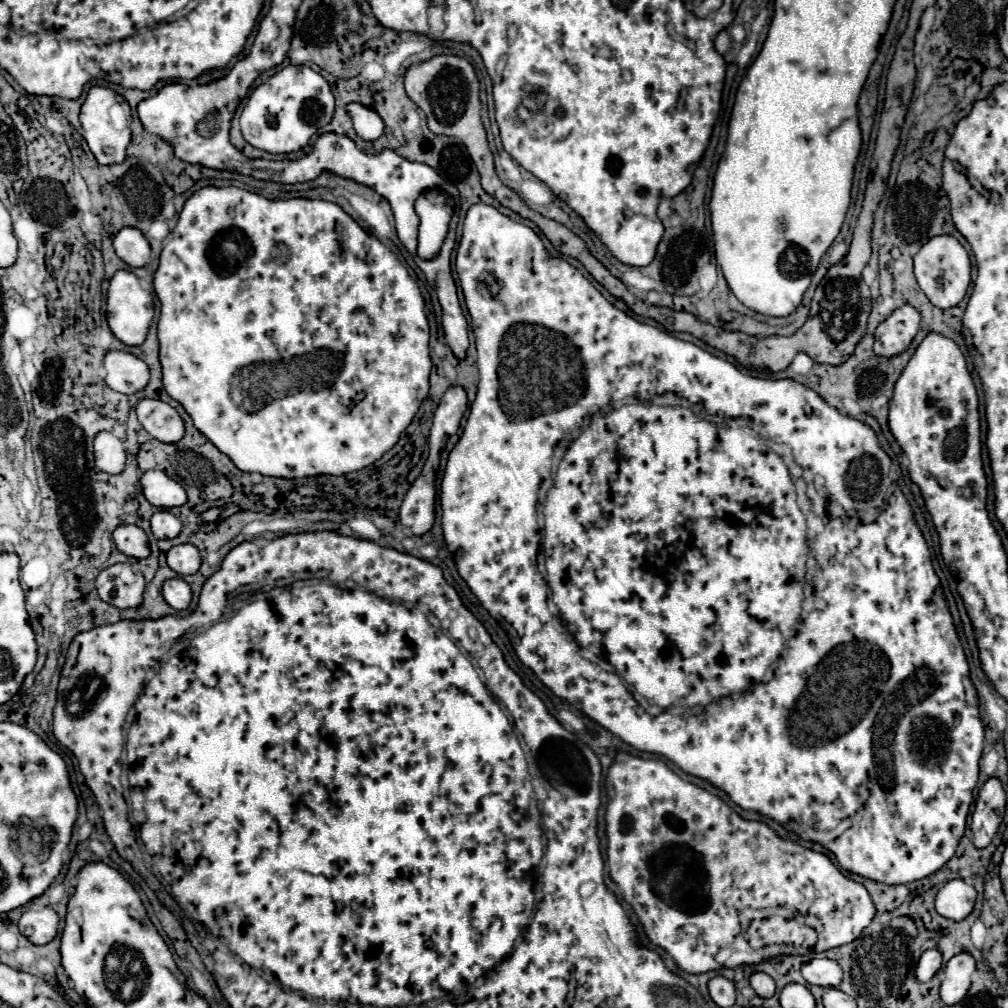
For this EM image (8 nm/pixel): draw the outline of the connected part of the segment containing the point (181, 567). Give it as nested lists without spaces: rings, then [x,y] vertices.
[[[186,543],[186,545],[176,545],[166,553],[166,561],[170,565],[170,569],[174,569],[178,575],[192,575],[198,573],[200,569],[200,553],[194,545]]]

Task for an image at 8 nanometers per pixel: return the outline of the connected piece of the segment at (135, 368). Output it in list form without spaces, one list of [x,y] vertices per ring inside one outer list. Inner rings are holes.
[[[110,351],[104,357],[106,385],[118,393],[132,395],[148,385],[148,365],[126,351]]]

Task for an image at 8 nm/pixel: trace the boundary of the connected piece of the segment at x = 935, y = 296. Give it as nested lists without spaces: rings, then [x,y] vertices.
[[[950,235],[932,237],[914,255],[914,275],[918,279],[918,285],[924,291],[924,295],[930,299],[930,303],[940,309],[950,309],[964,299],[966,289],[970,285],[970,269],[972,267],[970,267],[968,251],[960,245],[958,239]]]

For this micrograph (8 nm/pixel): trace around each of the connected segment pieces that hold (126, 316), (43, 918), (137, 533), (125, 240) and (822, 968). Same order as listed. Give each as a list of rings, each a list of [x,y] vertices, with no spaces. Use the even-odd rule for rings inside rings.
[[[124,269],[118,271],[108,287],[108,305],[106,305],[106,313],[108,313],[108,325],[112,329],[112,333],[128,347],[138,347],[144,343],[146,335],[148,335],[148,327],[152,323],[154,317],[154,303],[152,303],[152,295],[148,291],[144,291],[140,287],[138,277]]]
[[[44,907],[40,911],[28,909],[22,913],[18,927],[20,933],[34,945],[46,945],[58,933],[58,915],[52,907]]]
[[[120,525],[114,531],[114,541],[116,541],[116,547],[128,557],[146,559],[150,555],[148,535],[136,525]]]
[[[124,227],[122,231],[118,231],[118,235],[114,237],[114,249],[118,257],[130,267],[144,267],[152,255],[150,243],[134,227]]]
[[[816,957],[816,959],[812,959],[812,961],[802,965],[802,977],[810,985],[838,987],[840,979],[842,979],[842,967],[836,961],[832,961],[832,959]]]

